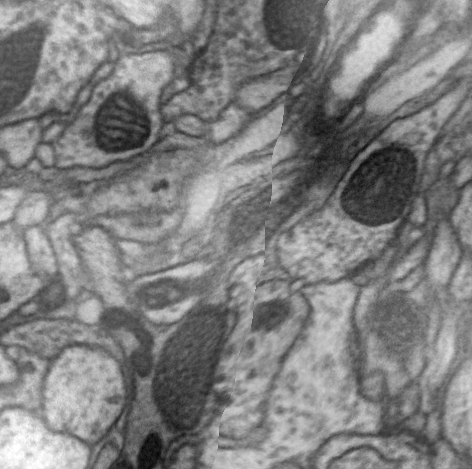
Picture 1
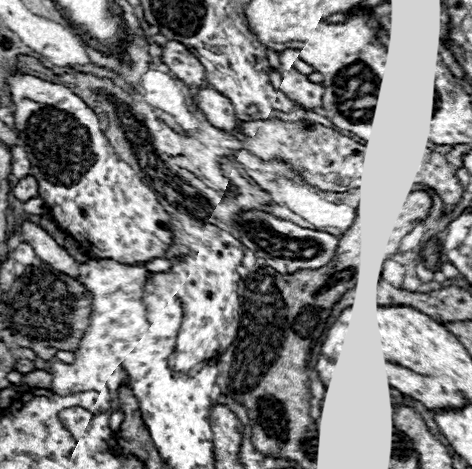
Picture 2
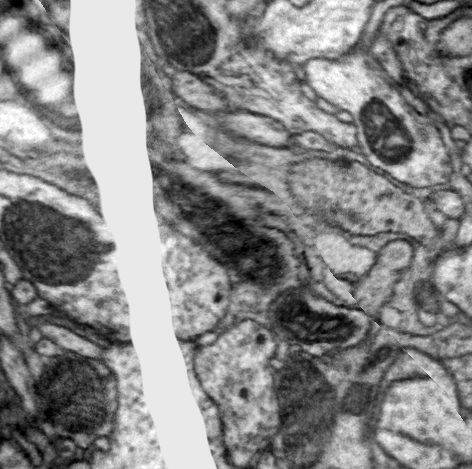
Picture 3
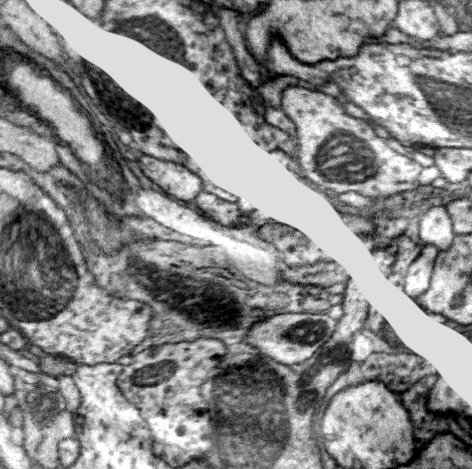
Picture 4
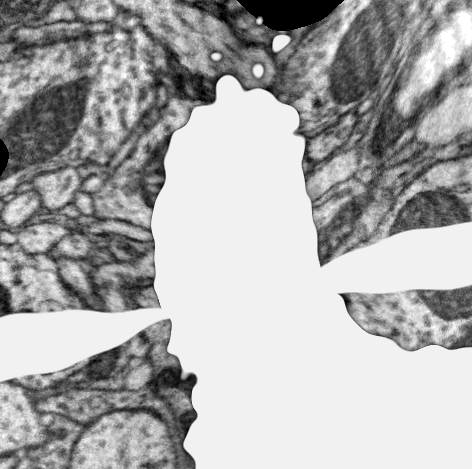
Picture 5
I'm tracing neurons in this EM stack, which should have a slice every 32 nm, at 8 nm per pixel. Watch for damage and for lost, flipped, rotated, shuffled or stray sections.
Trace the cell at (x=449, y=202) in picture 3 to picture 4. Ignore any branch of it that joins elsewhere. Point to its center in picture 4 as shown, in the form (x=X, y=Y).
(x=434, y=226)

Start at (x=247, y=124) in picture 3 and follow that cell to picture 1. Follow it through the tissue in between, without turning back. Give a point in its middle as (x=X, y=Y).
(x=235, y=115)

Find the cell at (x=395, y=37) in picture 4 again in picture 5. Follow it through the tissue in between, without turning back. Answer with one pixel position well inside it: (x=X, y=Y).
(x=123, y=20)

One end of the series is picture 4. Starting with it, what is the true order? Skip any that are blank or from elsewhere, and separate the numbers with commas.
4, 1, 5, 2, 3

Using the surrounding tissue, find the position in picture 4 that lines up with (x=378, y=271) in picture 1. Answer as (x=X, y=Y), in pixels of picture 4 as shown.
(x=52, y=363)

